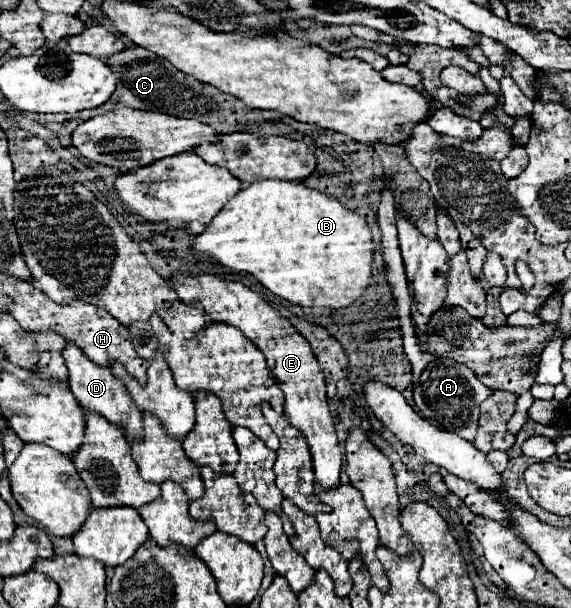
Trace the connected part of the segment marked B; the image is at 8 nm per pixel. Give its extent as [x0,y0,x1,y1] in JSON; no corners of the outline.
[194,180,376,310]

